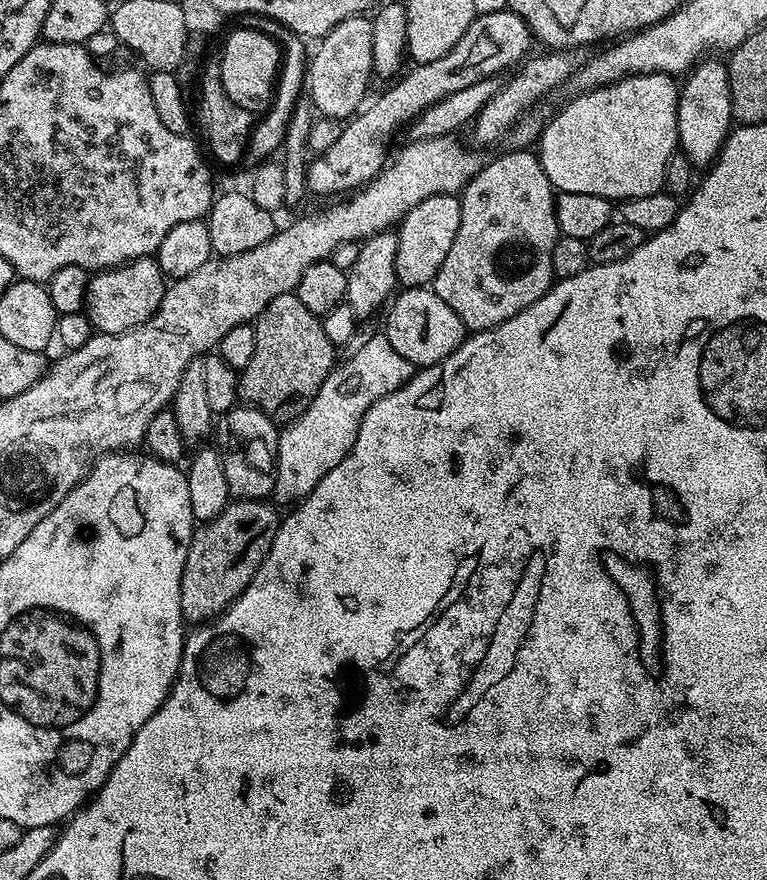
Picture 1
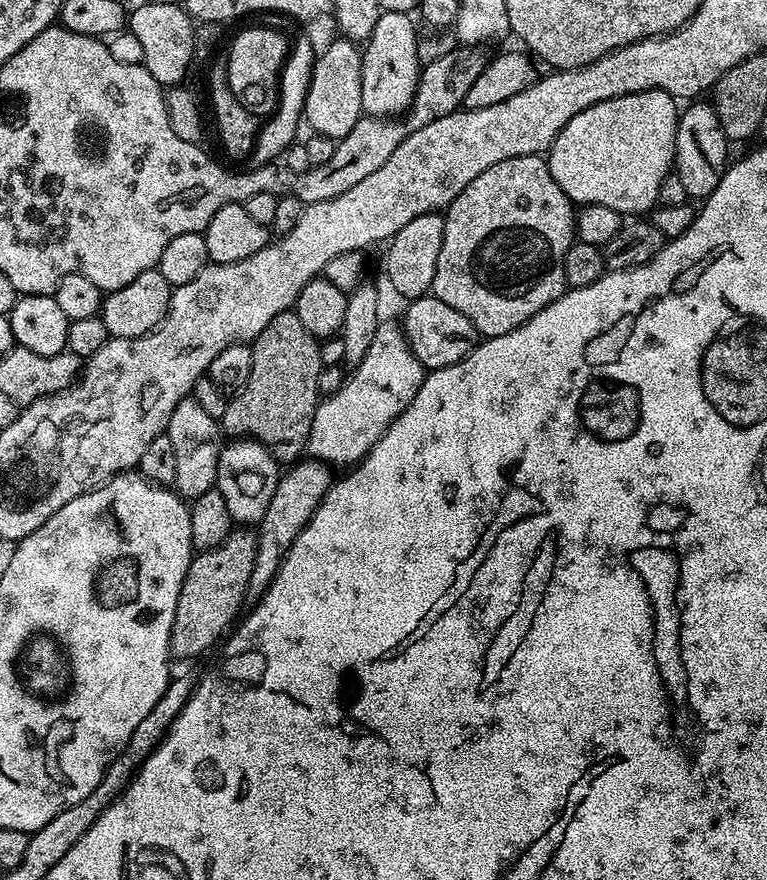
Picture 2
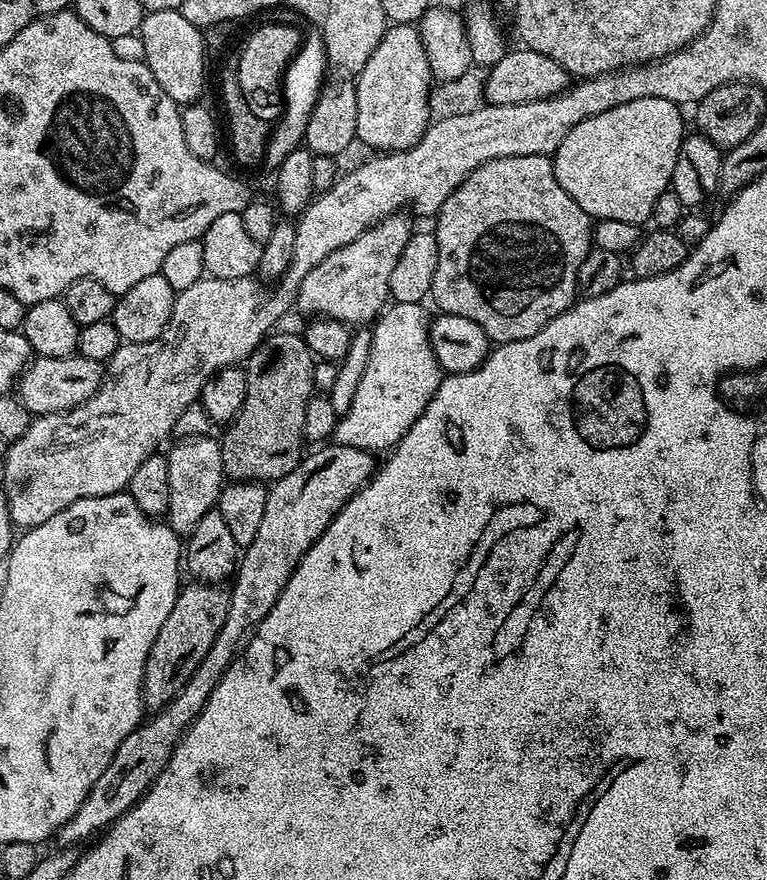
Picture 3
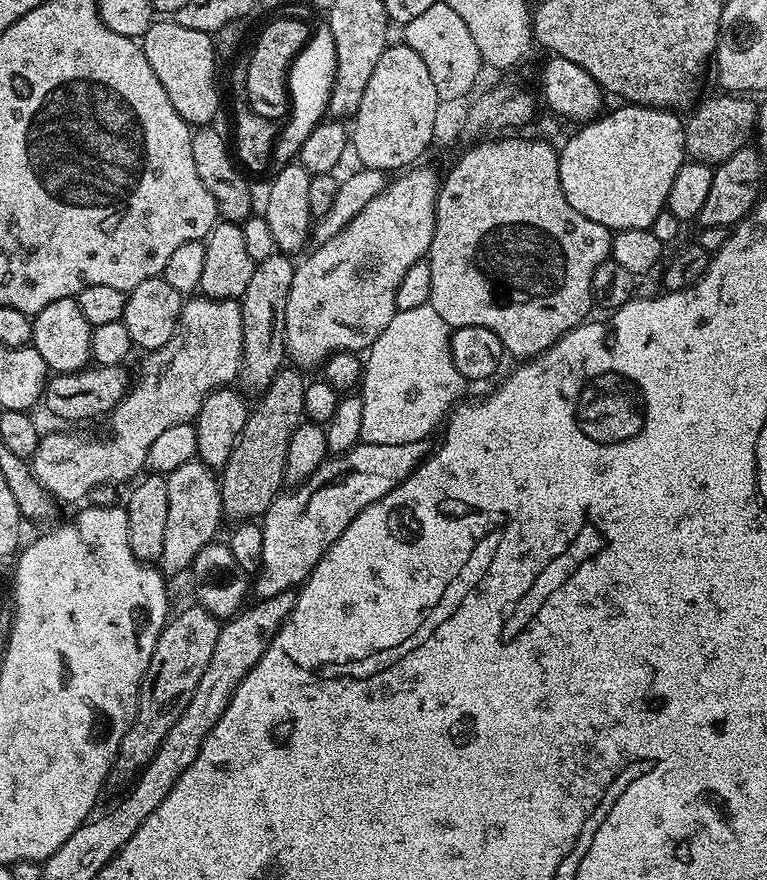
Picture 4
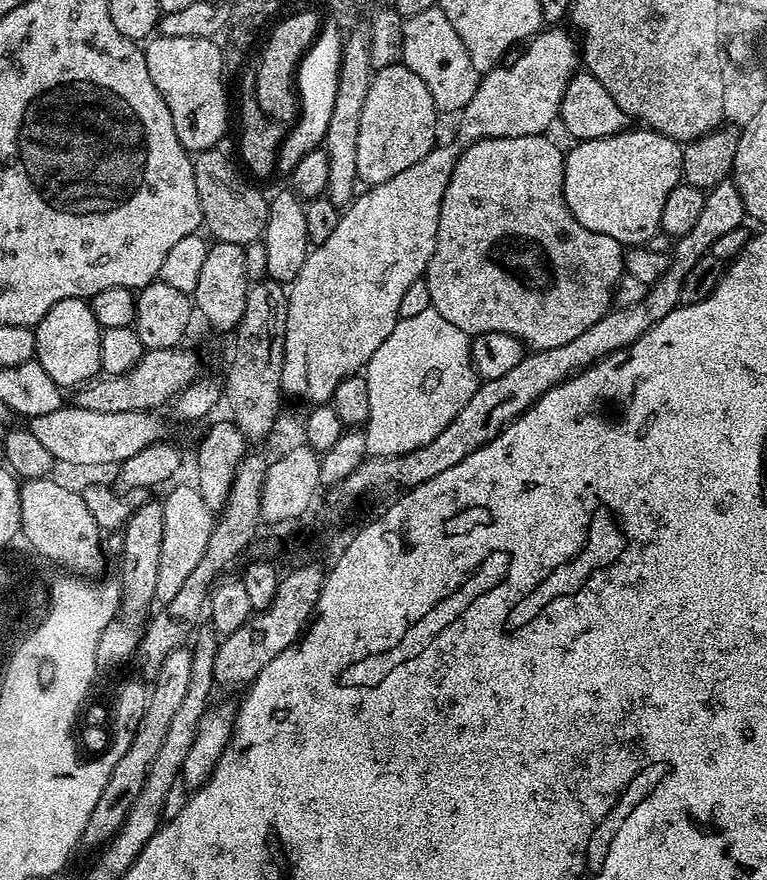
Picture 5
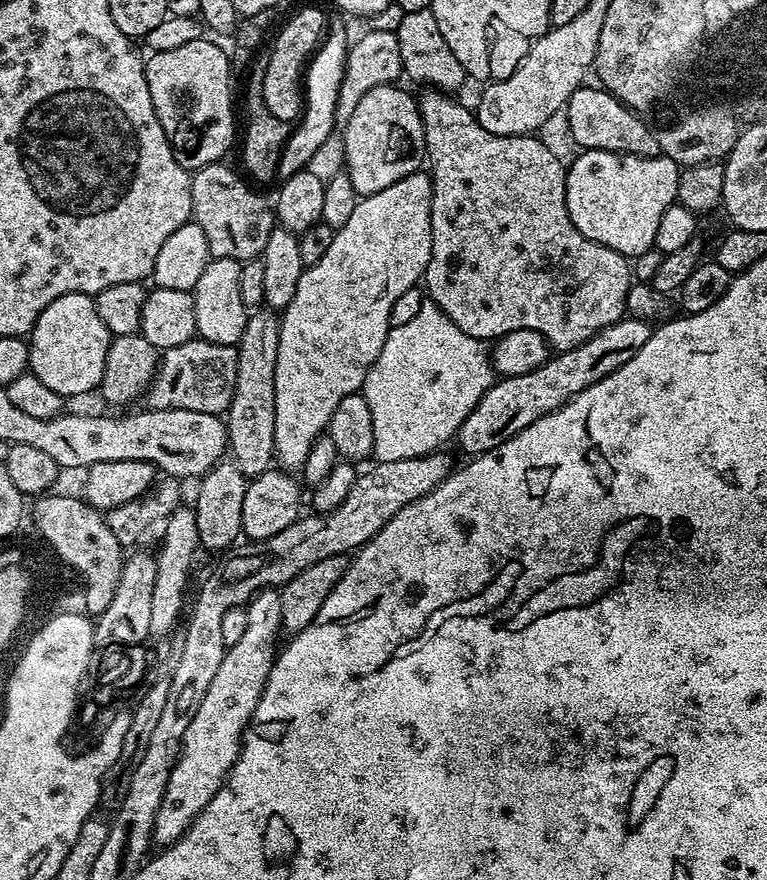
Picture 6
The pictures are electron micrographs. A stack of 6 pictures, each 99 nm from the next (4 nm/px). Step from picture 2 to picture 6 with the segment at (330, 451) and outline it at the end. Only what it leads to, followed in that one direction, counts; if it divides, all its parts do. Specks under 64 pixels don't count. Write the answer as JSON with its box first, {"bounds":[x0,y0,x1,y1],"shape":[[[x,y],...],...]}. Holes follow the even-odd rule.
{"bounds":[362,299,493,462],"shape":[[[425,299],[422,310],[418,310],[412,321],[388,329],[382,354],[378,354],[364,379],[362,391],[366,402],[370,402],[370,418],[374,418],[372,456],[379,462],[402,462],[402,458],[429,456],[431,452],[443,449],[444,443],[455,437],[462,422],[466,422],[466,414],[478,406],[493,383],[489,349],[470,334],[458,330],[433,300]]]}

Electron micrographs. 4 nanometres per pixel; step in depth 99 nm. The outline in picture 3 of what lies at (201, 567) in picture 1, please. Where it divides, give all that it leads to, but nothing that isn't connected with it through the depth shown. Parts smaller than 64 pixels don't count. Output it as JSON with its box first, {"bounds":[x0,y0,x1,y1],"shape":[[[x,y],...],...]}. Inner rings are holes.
{"bounds":[144,582,228,714],"shape":[[[188,582],[183,585],[174,602],[174,610],[166,614],[166,622],[162,622],[162,630],[158,630],[158,638],[154,638],[154,646],[150,646],[150,654],[146,658],[146,670],[144,671],[144,707],[149,713],[155,714],[165,708],[175,698],[182,686],[190,682],[194,670],[206,658],[206,650],[214,646],[214,638],[218,630],[222,630],[222,622],[226,622],[226,610],[228,609],[228,592],[223,587],[212,582]]]}

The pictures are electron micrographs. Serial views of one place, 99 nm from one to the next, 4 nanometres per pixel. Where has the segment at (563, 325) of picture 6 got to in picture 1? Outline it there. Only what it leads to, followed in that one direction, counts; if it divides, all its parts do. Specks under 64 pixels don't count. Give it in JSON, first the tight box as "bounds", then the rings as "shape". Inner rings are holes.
{"bounds":[431,150,560,332],"shape":[[[511,150],[489,159],[460,196],[462,218],[458,222],[458,234],[454,234],[454,246],[442,262],[442,270],[432,279],[431,288],[458,314],[465,329],[481,332],[498,326],[514,314],[526,310],[554,283],[552,259],[554,246],[560,239],[560,227],[556,221],[556,196],[546,170],[542,170],[539,155],[532,150]]]}

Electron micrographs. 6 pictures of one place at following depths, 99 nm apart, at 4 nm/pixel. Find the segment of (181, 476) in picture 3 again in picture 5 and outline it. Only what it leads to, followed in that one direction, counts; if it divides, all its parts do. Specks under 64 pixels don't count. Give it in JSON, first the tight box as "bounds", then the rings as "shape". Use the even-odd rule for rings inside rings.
{"bounds":[155,483,214,606],"shape":[[[191,483],[180,484],[168,497],[162,500],[166,527],[162,530],[162,555],[158,561],[158,583],[155,603],[162,606],[170,602],[170,598],[178,595],[178,590],[186,582],[186,577],[194,571],[194,566],[202,562],[202,554],[206,550],[206,541],[210,539],[214,523],[214,513],[206,502],[202,502],[202,494]]]}

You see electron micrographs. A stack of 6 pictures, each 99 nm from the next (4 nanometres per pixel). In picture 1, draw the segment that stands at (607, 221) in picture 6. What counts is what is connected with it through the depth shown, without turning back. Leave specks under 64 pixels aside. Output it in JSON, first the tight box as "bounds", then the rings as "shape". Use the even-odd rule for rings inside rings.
{"bounds":[538,72,680,202],"shape":[[[638,72],[631,76],[624,76],[612,84],[603,84],[601,88],[593,88],[591,92],[573,95],[573,100],[553,118],[549,124],[543,125],[538,137],[538,155],[542,162],[542,170],[546,170],[546,178],[550,178],[553,189],[557,193],[594,194],[598,198],[606,198],[613,202],[627,202],[634,198],[646,198],[646,194],[654,194],[664,187],[663,176],[666,174],[667,160],[678,148],[678,118],[676,107],[680,101],[677,81],[664,72]]]}

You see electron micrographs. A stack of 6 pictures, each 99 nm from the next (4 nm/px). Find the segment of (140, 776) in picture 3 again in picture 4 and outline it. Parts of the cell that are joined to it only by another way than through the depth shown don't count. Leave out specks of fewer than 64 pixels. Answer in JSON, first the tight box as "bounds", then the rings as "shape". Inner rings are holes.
{"bounds":[250,440,429,600],"shape":[[[428,440],[402,442],[398,446],[361,442],[348,452],[329,455],[305,480],[281,491],[262,517],[262,556],[260,570],[250,584],[251,595],[256,600],[265,600],[303,584],[314,566],[318,566],[322,554],[330,550],[335,540],[342,538],[342,530],[346,530],[366,506],[406,482],[429,455]]]}

